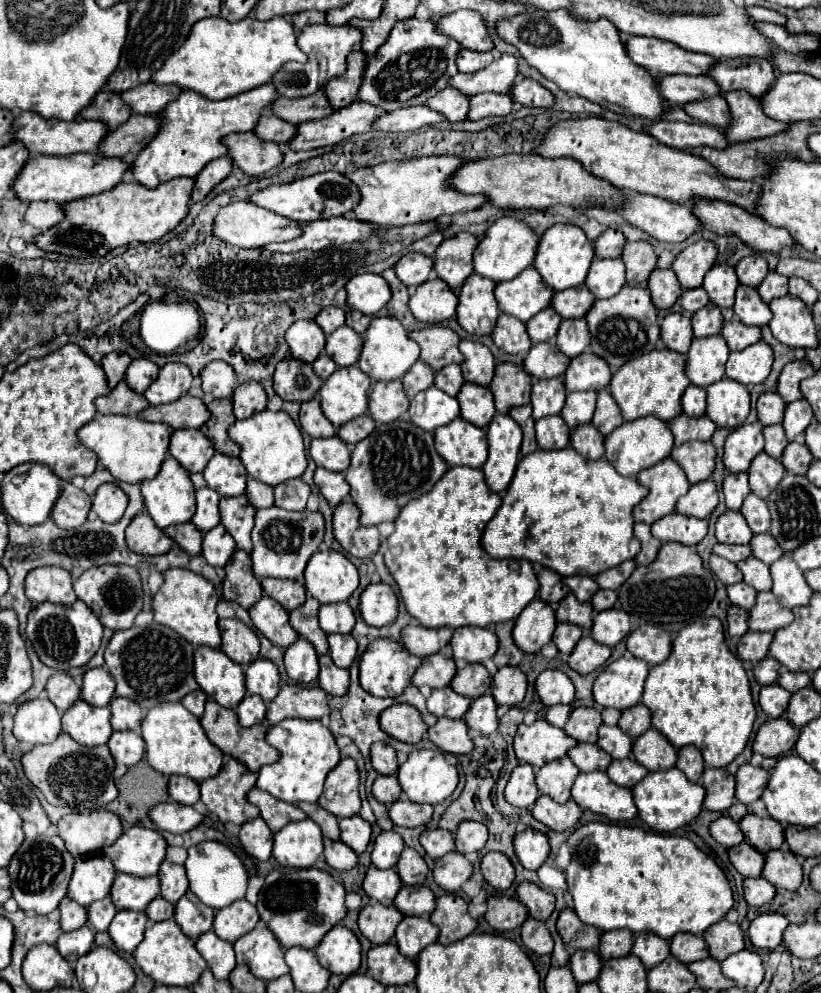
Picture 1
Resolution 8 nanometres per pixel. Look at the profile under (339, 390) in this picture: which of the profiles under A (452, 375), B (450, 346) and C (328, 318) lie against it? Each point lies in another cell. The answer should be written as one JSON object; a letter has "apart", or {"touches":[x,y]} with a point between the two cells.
{"A":"apart","B":"apart","C":"apart"}

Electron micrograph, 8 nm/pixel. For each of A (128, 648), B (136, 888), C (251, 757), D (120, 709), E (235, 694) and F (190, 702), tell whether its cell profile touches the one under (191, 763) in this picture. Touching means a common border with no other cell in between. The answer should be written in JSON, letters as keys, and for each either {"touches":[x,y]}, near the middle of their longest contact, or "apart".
{"A":{"touches":[162,703]},"B":"apart","C":{"touches":[210,740]},"D":{"touches":[141,721]},"E":"apart","F":{"touches":[188,710]}}

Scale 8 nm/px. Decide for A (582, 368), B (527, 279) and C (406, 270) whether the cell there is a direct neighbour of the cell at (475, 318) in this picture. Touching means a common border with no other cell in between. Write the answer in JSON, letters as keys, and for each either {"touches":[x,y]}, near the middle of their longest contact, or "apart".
{"A":"apart","B":{"touches":[495,299]},"C":"apart"}

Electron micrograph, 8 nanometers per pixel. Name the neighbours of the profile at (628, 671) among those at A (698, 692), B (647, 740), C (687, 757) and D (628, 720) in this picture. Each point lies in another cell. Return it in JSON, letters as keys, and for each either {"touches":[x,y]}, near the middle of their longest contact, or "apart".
{"A":{"touches":[644,683]},"B":"apart","C":"apart","D":{"touches":[631,706]}}

